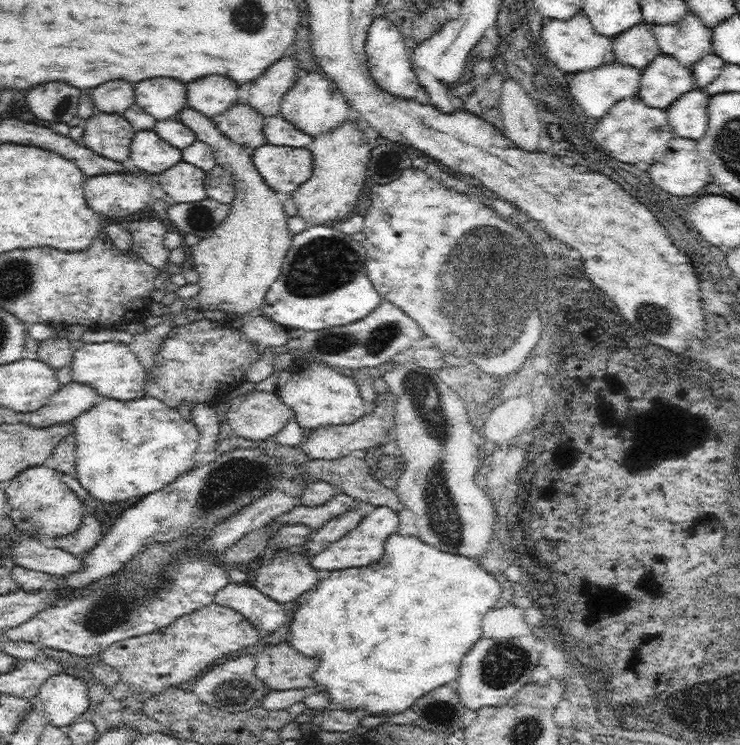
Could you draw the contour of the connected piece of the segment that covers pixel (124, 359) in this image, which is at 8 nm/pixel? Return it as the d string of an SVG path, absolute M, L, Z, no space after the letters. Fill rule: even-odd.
M108 341L86 343L73 351L71 361L72 380L88 383L94 387L100 398L129 401L142 396L145 388L146 370L140 364L136 354L124 342Z

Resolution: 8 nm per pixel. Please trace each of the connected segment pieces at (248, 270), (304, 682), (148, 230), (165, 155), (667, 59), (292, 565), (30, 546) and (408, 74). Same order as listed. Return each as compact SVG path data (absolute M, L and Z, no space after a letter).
M184 108L180 112L178 120L196 135L198 141L208 144L212 148L217 166L222 167L225 173L232 176L235 188L228 217L210 236L199 241L190 250L192 260L194 260L193 268L199 273L200 290L195 296L199 303L198 309L200 308L202 311L222 310L228 319L247 312L259 313L259 306L264 302L268 287L278 278L281 264L292 242L293 235L288 231L288 217L283 210L283 203L278 201L276 192L264 182L262 175L254 166L252 149L241 145L237 146L216 128L210 117L206 117L192 108Z
M288 642L268 646L255 655L255 673L270 690L290 690L316 686L313 673L318 657L307 657Z
M144 216L142 220L130 220L123 224L133 240L131 252L162 271L168 268L167 260L171 250L163 243L167 233L164 221Z
M139 130L134 133L130 160L140 171L160 174L182 159L182 151L172 147L152 130Z
M668 54L654 58L642 72L640 98L652 108L668 108L676 98L696 88L696 78Z
M298 548L276 549L274 558L255 577L254 587L280 604L301 600L319 581L309 558Z
M32 535L14 537L11 546L4 553L15 563L29 570L56 575L59 579L79 572L84 566L83 558L62 550L61 548L47 548Z
M382 16L374 18L367 32L365 53L372 79L376 81L376 85L380 86L381 90L394 95L394 97L414 99L421 86L412 70L409 55L406 53L404 36L398 31L394 22Z

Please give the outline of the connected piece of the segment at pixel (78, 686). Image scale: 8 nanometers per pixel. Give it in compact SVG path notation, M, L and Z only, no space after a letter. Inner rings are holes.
M70 671L49 676L39 688L36 703L54 726L67 727L88 710L86 683Z

